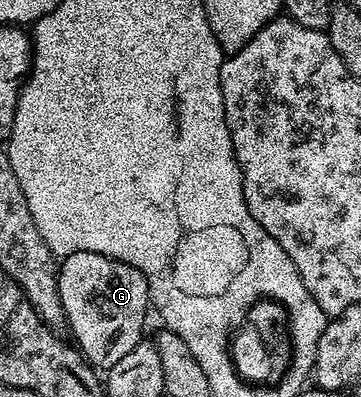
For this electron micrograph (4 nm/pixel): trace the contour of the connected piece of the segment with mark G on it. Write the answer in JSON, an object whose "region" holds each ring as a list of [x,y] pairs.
{"region":[[[79,252],[78,254],[70,254],[69,256],[63,257],[63,259],[59,261],[56,277],[58,278],[58,294],[62,294],[62,306],[64,307],[64,318],[67,329],[72,330],[72,334],[76,338],[76,341],[74,341],[75,347],[78,349],[80,355],[83,356],[93,368],[97,370],[112,368],[118,362],[122,362],[122,358],[126,358],[126,354],[130,354],[130,350],[134,350],[134,346],[138,346],[142,343],[140,331],[144,328],[144,315],[150,312],[150,297],[146,278],[138,270],[134,270],[134,266],[112,260],[109,256],[103,256],[97,252]]]}

